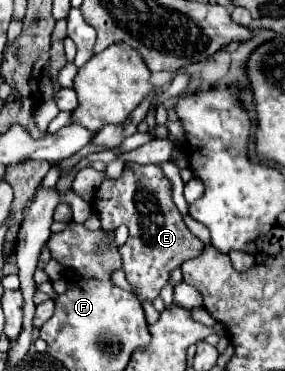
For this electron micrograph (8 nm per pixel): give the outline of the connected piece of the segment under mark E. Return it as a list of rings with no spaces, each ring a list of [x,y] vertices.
[[[126,163],[120,179],[104,179],[96,191],[94,205],[102,219],[102,229],[116,229],[122,223],[130,229],[130,237],[126,245],[120,247],[120,255],[126,281],[136,289],[142,301],[154,301],[160,295],[160,289],[168,283],[170,271],[194,255],[200,255],[204,249],[202,241],[184,225],[170,191],[170,181],[160,165],[140,163]]]

